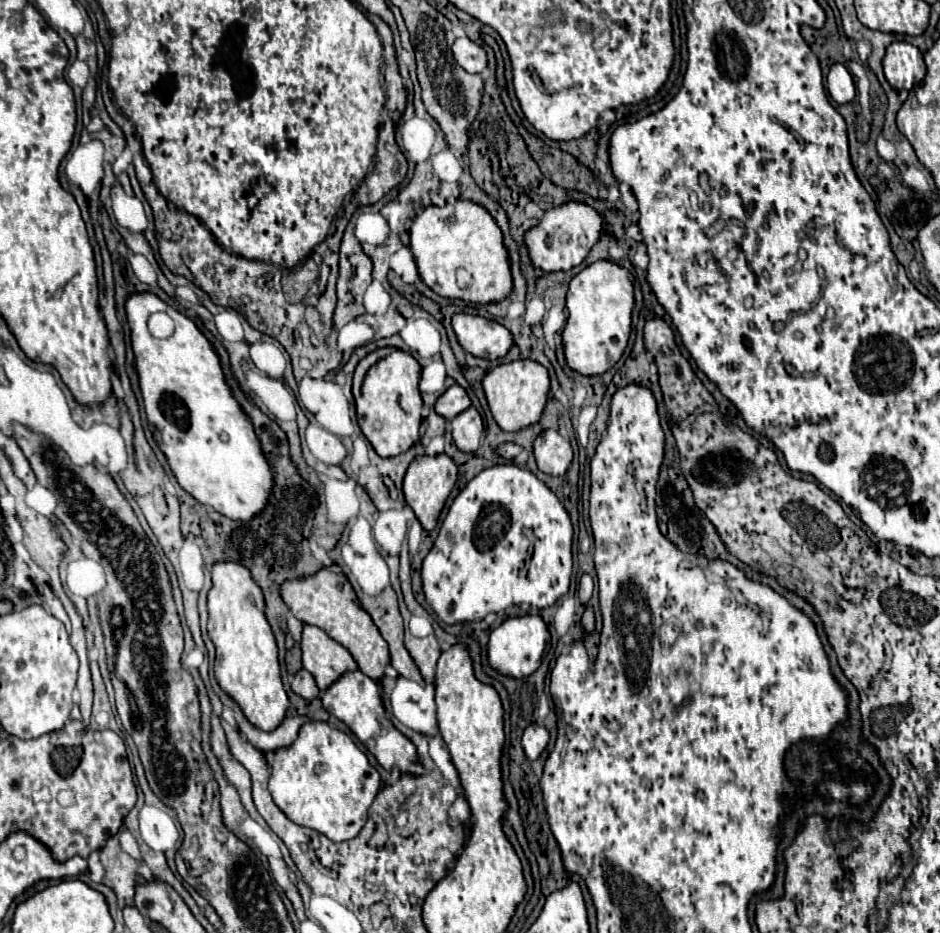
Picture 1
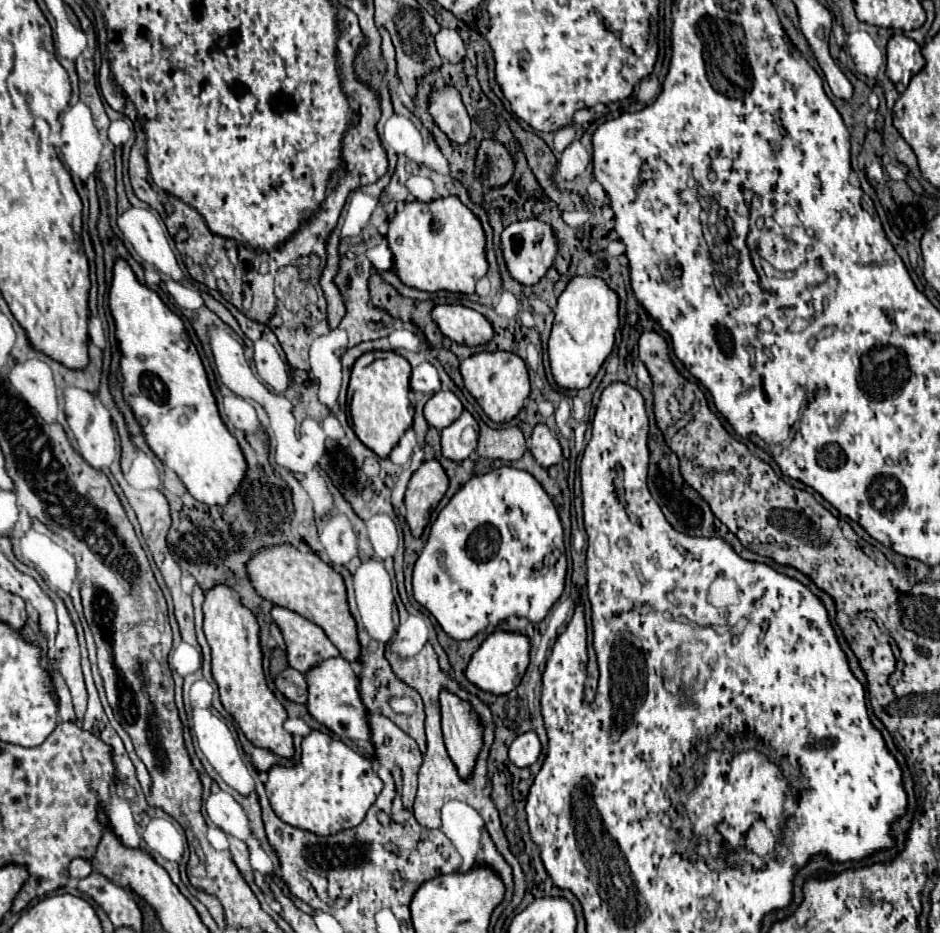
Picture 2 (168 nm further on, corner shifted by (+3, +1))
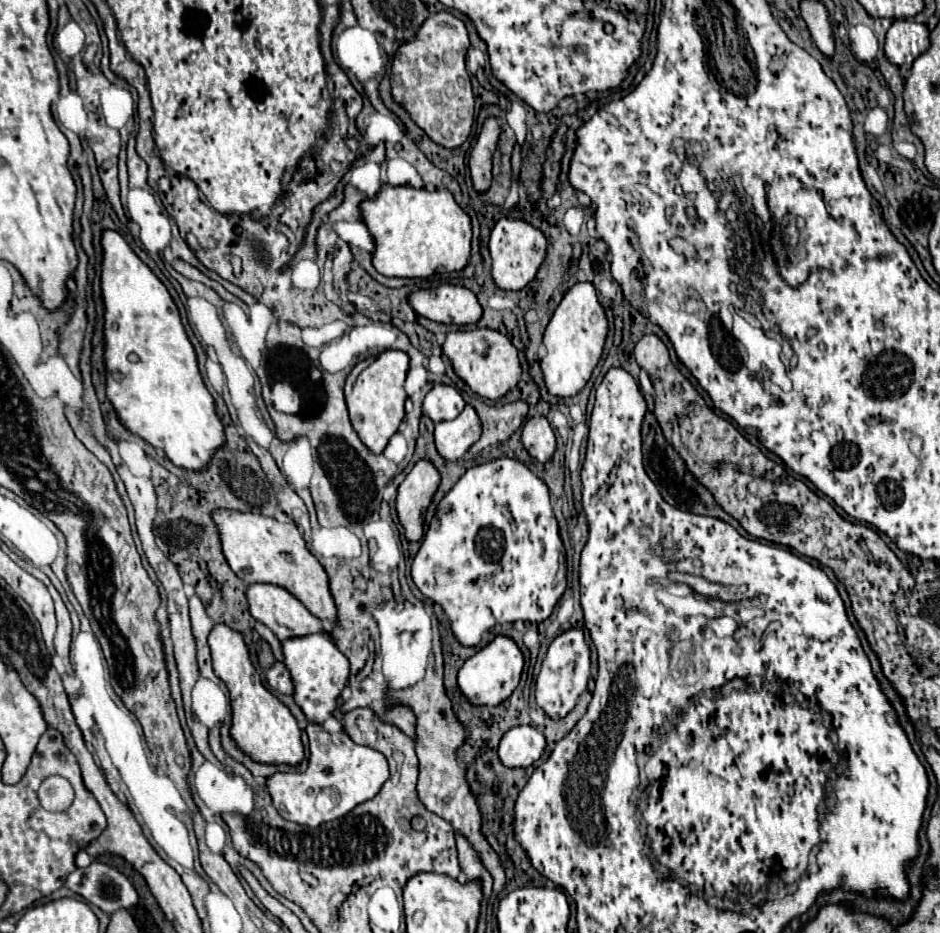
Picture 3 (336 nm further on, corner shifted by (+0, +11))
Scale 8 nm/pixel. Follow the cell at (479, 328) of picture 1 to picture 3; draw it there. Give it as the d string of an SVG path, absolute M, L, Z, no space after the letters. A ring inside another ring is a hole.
M439 285L437 289L415 291L411 293L411 307L421 317L447 325L473 325L483 315L477 297L469 289L455 285Z

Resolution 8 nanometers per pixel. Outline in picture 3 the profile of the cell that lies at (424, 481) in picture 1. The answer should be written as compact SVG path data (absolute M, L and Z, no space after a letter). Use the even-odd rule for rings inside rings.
M417 461L397 489L397 513L409 541L423 537L423 519L441 483L441 473L431 461Z

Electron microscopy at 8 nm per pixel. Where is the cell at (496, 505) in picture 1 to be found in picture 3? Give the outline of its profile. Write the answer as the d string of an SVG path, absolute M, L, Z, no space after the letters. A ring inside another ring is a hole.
M509 457L467 469L437 505L435 517L421 541L421 549L413 559L411 577L425 597L443 607L453 635L467 647L477 645L481 635L495 627L495 623L545 621L567 587L565 547L559 537L547 485L523 463Z

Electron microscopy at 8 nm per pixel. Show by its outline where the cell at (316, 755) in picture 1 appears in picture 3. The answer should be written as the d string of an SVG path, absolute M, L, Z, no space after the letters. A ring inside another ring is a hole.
M309 725L305 731L309 735L311 751L307 769L277 771L267 777L267 789L281 817L307 827L317 827L343 817L359 803L373 799L389 779L389 767L387 759L379 751L353 743L347 733L331 735L321 725Z

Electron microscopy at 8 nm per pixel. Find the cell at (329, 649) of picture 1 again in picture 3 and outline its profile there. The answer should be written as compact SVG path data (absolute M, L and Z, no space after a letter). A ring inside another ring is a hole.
M249 585L247 587L247 599L249 599L249 611L251 615L265 623L281 641L289 641L289 639L297 639L297 637L305 637L311 633L323 633L329 635L321 623L321 619L317 619L313 613L307 611L307 607L293 597L289 591L285 591L283 587L277 585Z

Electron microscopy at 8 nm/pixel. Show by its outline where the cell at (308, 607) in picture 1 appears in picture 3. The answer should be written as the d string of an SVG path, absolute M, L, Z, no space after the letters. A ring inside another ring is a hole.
M217 509L213 521L219 527L223 555L231 569L249 585L269 583L287 589L321 621L329 621L333 627L339 625L337 605L329 589L329 575L319 559L307 549L303 535L295 523L279 523L273 517L263 517L255 513L235 513Z

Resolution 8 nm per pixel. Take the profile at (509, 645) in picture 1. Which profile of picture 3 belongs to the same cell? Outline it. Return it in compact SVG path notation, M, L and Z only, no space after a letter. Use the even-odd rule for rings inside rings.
M497 635L489 645L485 645L481 651L477 651L473 657L469 657L463 663L463 667L459 669L457 683L473 705L497 705L503 699L507 699L517 687L521 679L523 663L525 661L519 645L511 637Z

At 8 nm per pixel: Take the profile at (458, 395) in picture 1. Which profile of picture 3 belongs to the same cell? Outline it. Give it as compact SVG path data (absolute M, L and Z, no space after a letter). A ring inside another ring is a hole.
M443 383L435 385L423 401L423 409L433 419L433 423L455 419L463 411L463 407L465 407L465 401L457 393L457 389Z

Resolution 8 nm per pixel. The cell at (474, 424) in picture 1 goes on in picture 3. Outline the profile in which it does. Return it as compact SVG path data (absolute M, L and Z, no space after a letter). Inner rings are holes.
M467 405L455 419L435 425L435 445L443 459L457 461L481 437L481 423L471 405Z

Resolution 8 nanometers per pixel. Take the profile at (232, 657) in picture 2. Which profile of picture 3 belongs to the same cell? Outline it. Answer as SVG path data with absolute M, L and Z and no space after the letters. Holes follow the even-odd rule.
M215 623L209 633L209 647L213 657L213 671L229 689L233 709L231 735L237 745L249 757L255 757L255 761L297 765L303 759L301 729L291 711L261 683L243 635L225 623Z

